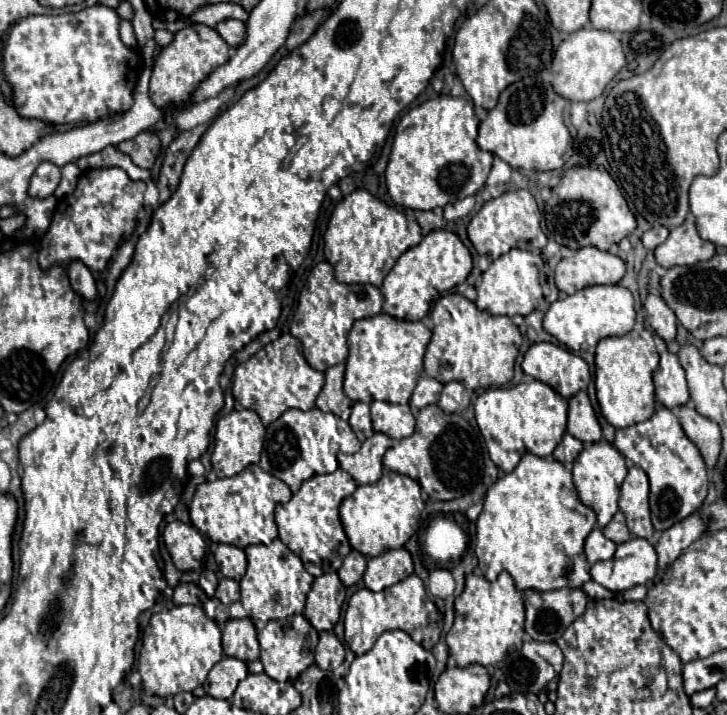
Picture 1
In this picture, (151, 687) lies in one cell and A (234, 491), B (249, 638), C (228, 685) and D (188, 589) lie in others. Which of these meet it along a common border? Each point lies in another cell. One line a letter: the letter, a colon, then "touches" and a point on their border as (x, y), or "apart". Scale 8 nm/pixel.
A: apart
B: touches (221, 641)
C: touches (210, 670)
D: touches (186, 603)

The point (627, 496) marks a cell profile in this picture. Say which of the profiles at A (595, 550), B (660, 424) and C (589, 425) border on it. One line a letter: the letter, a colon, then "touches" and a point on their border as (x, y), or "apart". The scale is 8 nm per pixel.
A: apart
B: touches (648, 496)
C: apart

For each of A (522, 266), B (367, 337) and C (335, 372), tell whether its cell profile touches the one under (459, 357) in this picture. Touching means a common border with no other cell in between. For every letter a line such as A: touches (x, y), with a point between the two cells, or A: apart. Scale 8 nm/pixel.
A: touches (492, 314)
B: touches (426, 349)
C: apart

